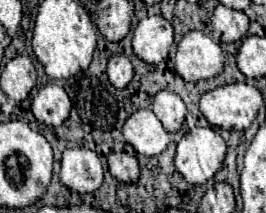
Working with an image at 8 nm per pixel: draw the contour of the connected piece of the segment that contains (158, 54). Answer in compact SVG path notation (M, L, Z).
M162 16L142 18L132 36L134 54L148 64L158 64L166 60L172 42L174 42L172 24Z

